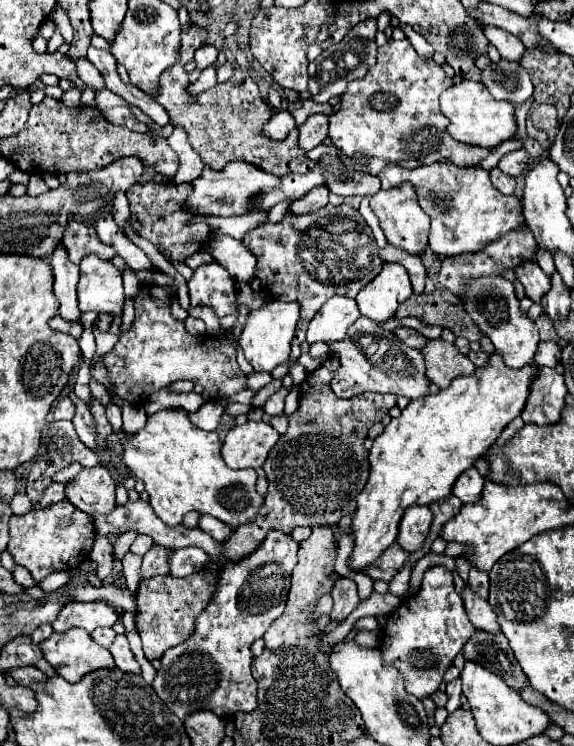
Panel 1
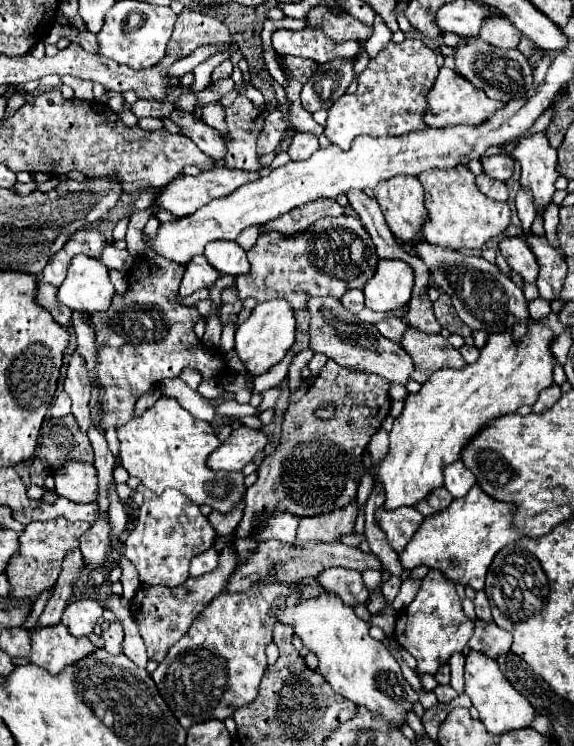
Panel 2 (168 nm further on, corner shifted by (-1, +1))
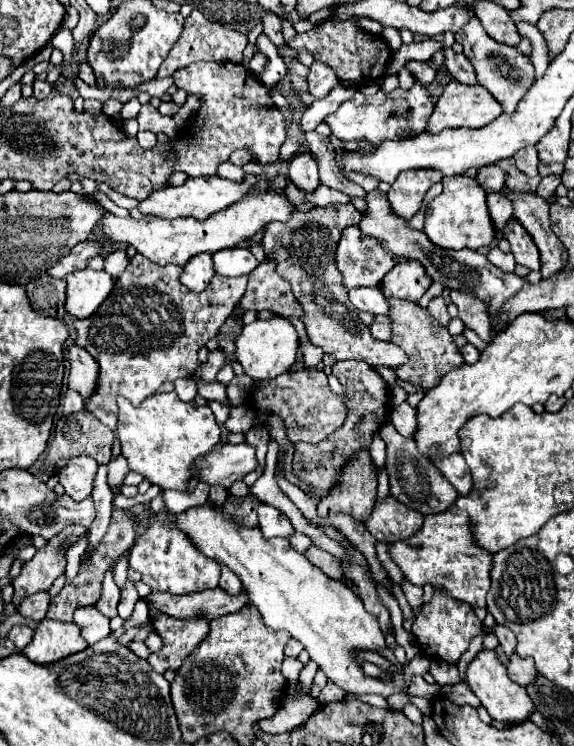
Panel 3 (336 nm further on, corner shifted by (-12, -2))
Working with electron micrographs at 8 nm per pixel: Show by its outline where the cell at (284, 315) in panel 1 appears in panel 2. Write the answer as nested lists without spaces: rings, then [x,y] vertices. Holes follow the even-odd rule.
[[[269,300],[263,304],[257,304],[251,312],[251,316],[237,326],[235,330],[235,352],[239,360],[245,364],[249,376],[265,374],[271,366],[283,360],[287,350],[295,342],[295,316],[289,308],[289,302],[285,300]]]

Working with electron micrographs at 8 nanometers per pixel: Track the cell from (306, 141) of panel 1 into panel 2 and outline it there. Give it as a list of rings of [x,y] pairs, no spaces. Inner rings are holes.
[[[299,132],[299,134],[293,136],[293,142],[291,142],[287,154],[289,154],[289,158],[291,158],[293,162],[297,162],[297,160],[309,158],[315,150],[319,150],[317,138],[315,138],[315,136],[305,136],[305,134]]]

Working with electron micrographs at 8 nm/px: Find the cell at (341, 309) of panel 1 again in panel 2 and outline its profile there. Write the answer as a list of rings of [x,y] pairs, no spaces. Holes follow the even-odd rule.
[[[349,290],[349,292],[345,292],[343,298],[341,298],[343,306],[345,306],[349,312],[353,312],[353,314],[359,314],[359,312],[363,310],[363,306],[365,306],[363,300],[365,300],[363,290]]]

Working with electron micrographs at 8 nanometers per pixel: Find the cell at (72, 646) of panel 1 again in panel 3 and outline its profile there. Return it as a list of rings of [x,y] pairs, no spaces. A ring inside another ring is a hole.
[[[44,619],[36,627],[34,639],[24,649],[24,655],[32,659],[32,663],[48,665],[68,655],[74,655],[84,647],[88,647],[88,643],[84,643],[84,639],[80,637],[80,629],[76,627],[76,623]]]

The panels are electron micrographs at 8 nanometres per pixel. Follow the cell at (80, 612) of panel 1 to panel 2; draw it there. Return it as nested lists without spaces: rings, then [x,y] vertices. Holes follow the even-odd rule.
[[[91,598],[75,600],[65,608],[61,622],[69,628],[71,636],[81,638],[81,636],[89,636],[93,632],[101,614],[103,614],[103,608],[97,600],[91,600]]]

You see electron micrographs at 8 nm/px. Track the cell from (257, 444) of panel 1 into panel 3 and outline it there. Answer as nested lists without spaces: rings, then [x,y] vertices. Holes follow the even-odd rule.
[[[226,443],[220,451],[208,453],[196,459],[194,471],[200,469],[200,479],[208,485],[222,485],[230,489],[234,481],[242,481],[244,475],[258,467],[256,447],[248,443],[230,445]]]

